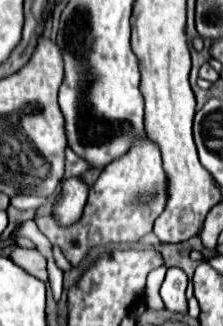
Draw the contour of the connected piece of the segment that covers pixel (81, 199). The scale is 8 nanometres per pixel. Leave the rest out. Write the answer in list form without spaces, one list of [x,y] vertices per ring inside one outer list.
[[[69,178],[63,182],[63,188],[53,204],[53,216],[63,226],[75,224],[83,214],[83,204],[87,200],[87,186],[79,178]]]

